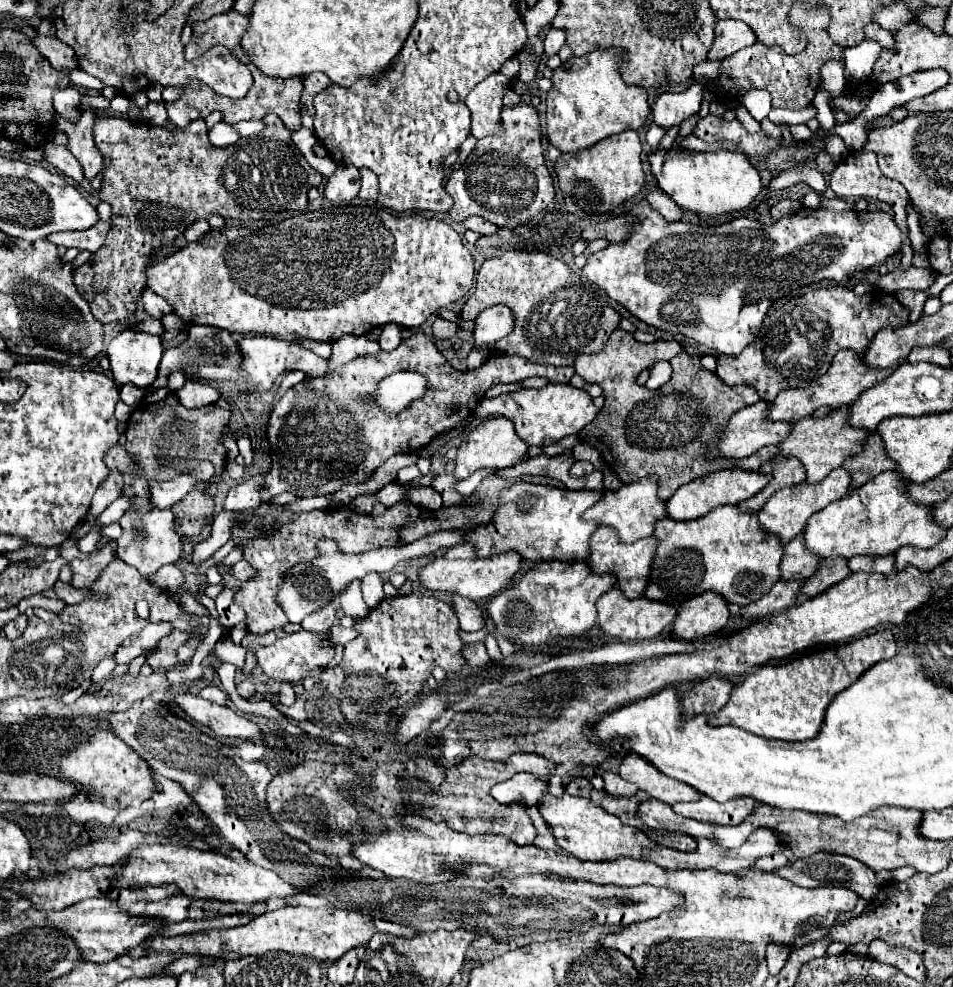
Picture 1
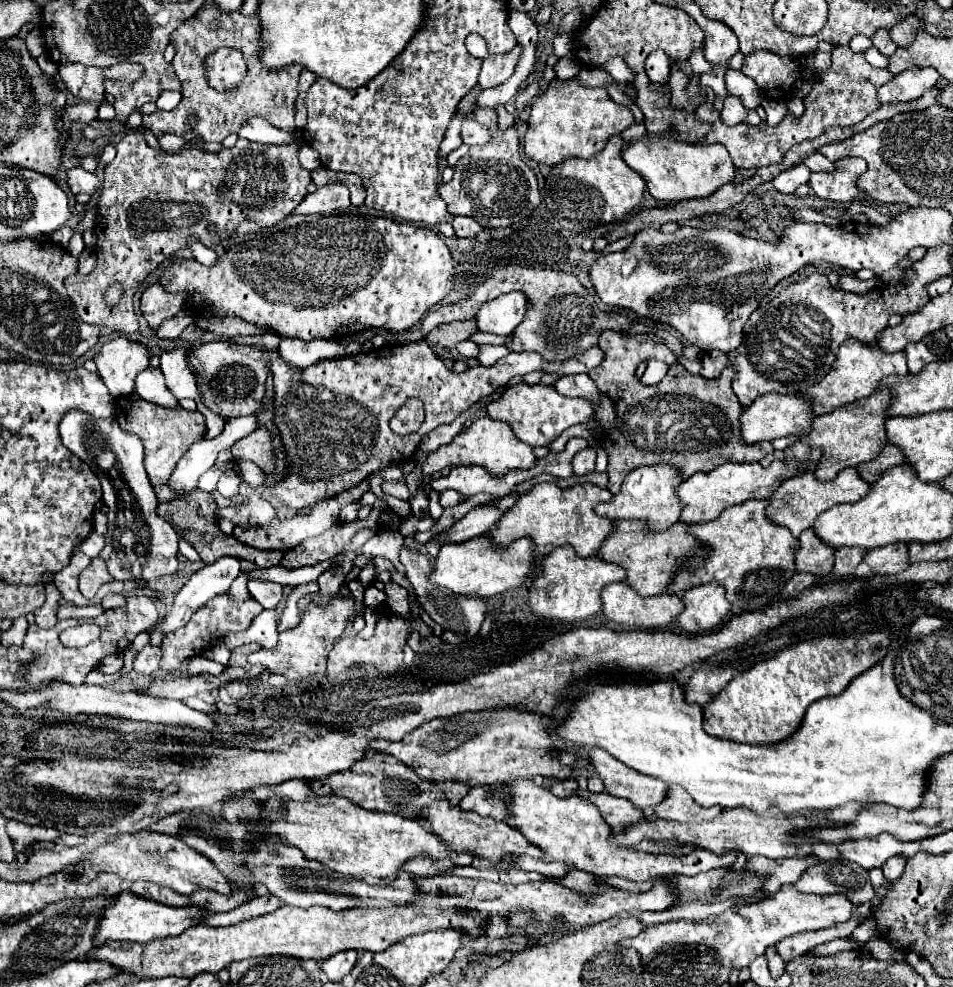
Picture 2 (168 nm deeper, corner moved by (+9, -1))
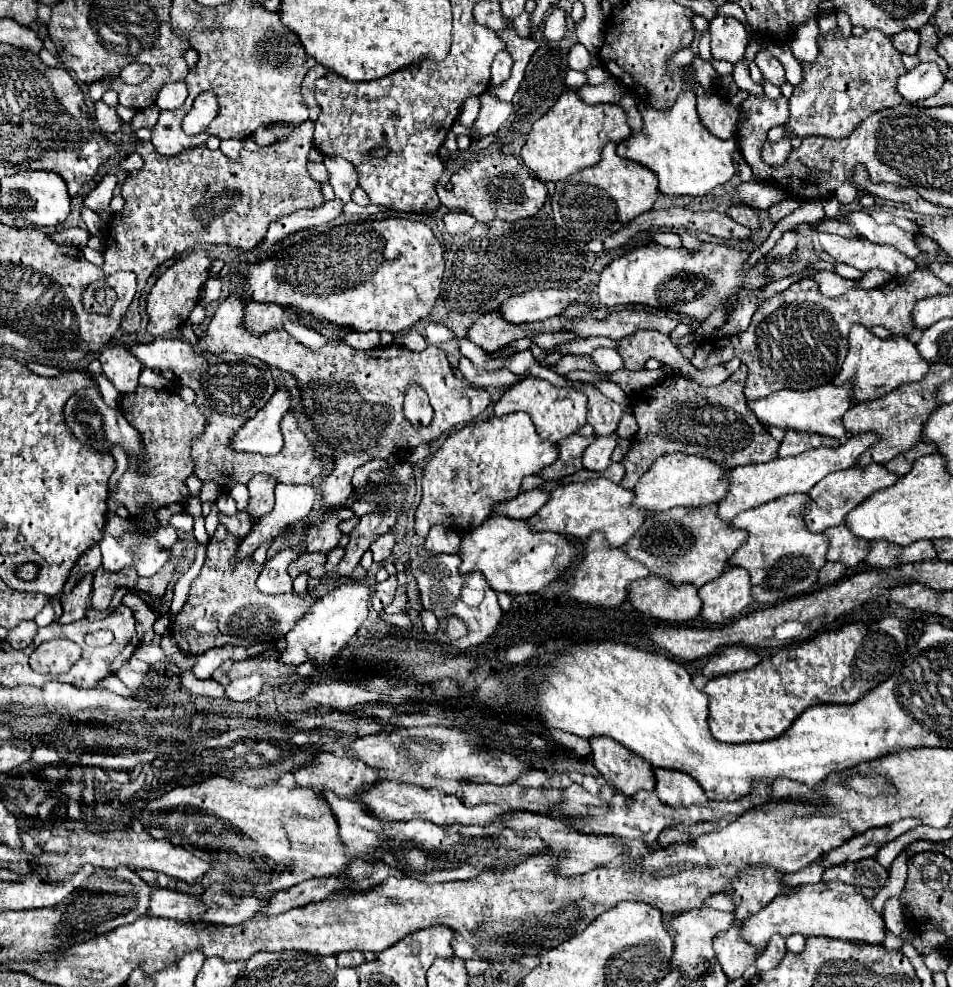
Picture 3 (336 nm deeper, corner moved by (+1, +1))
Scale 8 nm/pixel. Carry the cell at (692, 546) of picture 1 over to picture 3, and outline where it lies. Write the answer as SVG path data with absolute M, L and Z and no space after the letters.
M786 495L764 503L756 509L748 509L732 521L736 529L746 529L750 533L748 541L734 553L730 565L744 567L752 577L752 595L756 603L776 605L792 597L806 595L816 587L818 571L826 563L828 537L812 533L804 523L804 513L808 509L808 495Z

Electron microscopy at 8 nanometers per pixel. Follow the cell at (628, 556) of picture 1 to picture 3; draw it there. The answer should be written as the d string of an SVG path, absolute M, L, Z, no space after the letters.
M718 505L674 507L650 513L640 531L626 543L626 553L644 563L650 573L668 577L674 585L692 583L696 587L720 577L728 569L730 557L748 539L748 531L734 529L732 523L718 517Z

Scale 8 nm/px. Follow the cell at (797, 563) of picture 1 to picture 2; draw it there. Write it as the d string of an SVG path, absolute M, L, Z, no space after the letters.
M806 529L798 537L800 547L796 549L794 561L796 561L796 573L812 573L816 577L824 577L832 571L832 553L834 549L828 549L812 529Z

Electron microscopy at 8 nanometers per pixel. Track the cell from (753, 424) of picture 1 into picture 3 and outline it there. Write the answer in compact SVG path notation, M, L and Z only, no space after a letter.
M828 383L810 391L792 391L792 389L776 391L768 399L748 401L748 409L754 411L758 419L764 423L770 423L782 429L792 427L794 431L804 431L804 433L820 433L820 435L828 435L836 439L842 439L848 435L842 423L842 417L852 405L854 405L854 393L850 383L844 383L840 387Z

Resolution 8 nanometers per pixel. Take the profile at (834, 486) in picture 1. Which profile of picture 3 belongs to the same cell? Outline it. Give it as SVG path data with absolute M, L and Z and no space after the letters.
M870 463L866 467L850 467L850 469L844 469L844 471L836 471L832 475L826 475L808 493L810 499L812 499L812 503L810 503L810 509L808 509L806 517L804 517L804 521L808 523L808 529L812 529L814 533L824 533L828 527L842 525L844 519L846 519L846 515L854 507L858 507L872 493L876 493L876 491L880 491L884 487L894 485L898 479L900 477L896 473L890 473L884 465L876 465L876 463Z

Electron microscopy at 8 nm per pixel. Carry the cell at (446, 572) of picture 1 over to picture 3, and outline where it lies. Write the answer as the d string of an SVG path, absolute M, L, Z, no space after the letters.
M492 515L480 527L462 537L460 573L480 571L494 591L536 593L556 581L578 557L578 549L564 535L552 531L532 531L524 519Z

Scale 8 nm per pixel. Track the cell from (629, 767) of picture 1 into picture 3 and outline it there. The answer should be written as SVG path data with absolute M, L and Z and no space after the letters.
M600 735L588 741L592 747L592 763L610 787L620 789L624 795L634 795L640 789L654 791L652 765L644 757L628 751L610 737Z

